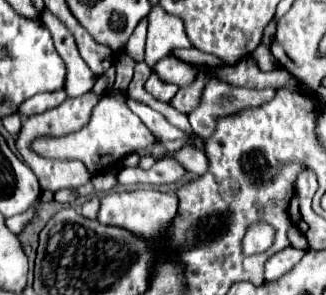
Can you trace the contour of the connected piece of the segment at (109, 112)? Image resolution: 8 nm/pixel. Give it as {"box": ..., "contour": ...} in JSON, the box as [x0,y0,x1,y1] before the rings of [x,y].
{"box":[31,91,153,175],"contour":[[[109,91],[109,95],[103,95],[101,101],[95,105],[91,121],[87,127],[79,129],[77,133],[65,135],[65,137],[40,137],[31,144],[33,151],[39,155],[53,159],[78,159],[83,161],[89,169],[89,173],[97,175],[103,169],[107,169],[111,163],[121,161],[125,155],[147,149],[153,145],[153,133],[143,125],[143,121],[125,105],[125,95],[121,91]]]}

